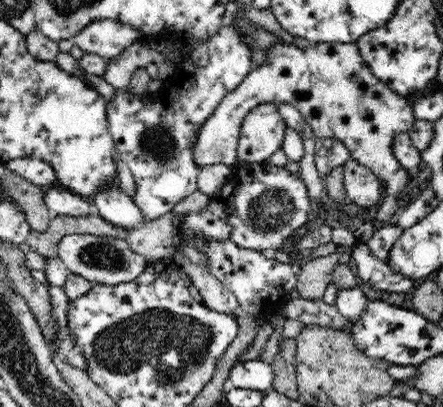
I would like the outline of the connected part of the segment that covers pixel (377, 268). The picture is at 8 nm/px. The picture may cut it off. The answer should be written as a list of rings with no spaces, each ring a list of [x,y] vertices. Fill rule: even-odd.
[[[356,241],[351,247],[351,258],[354,259],[358,276],[362,278],[364,283],[388,292],[408,293],[413,290],[414,282],[412,279],[394,272],[387,262],[370,254],[365,243]]]

